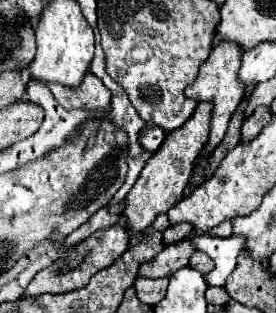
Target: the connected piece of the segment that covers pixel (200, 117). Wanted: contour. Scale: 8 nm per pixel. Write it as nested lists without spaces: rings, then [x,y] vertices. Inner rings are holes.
[[[205,101],[199,103],[191,119],[187,119],[179,129],[171,131],[159,151],[153,153],[153,157],[147,161],[143,167],[139,179],[131,187],[127,199],[125,199],[125,211],[123,217],[127,221],[127,227],[131,235],[139,235],[145,231],[159,213],[167,213],[175,203],[183,199],[183,189],[187,187],[187,179],[191,177],[191,171],[195,167],[197,157],[201,155],[203,147],[209,141],[209,129],[211,129],[211,113],[213,113],[213,103]]]

